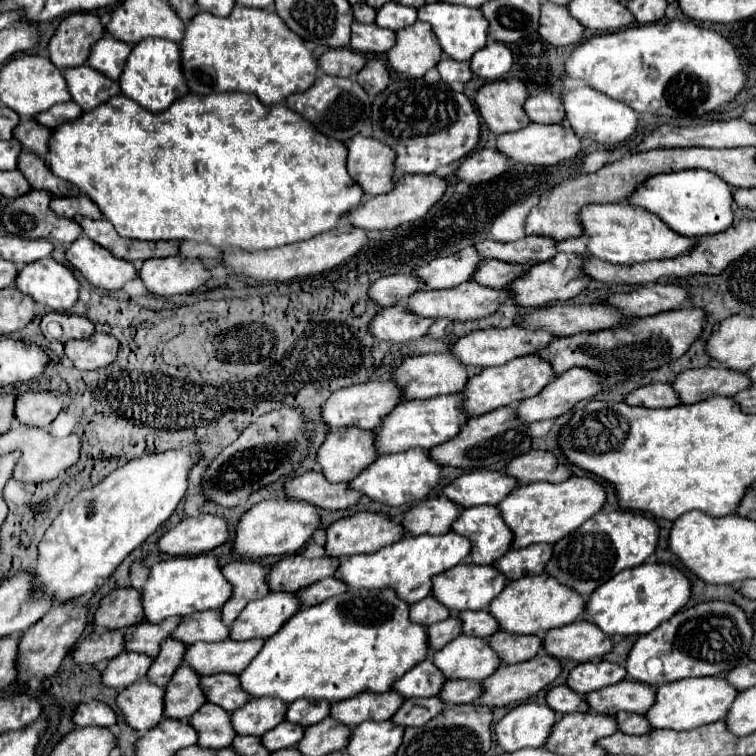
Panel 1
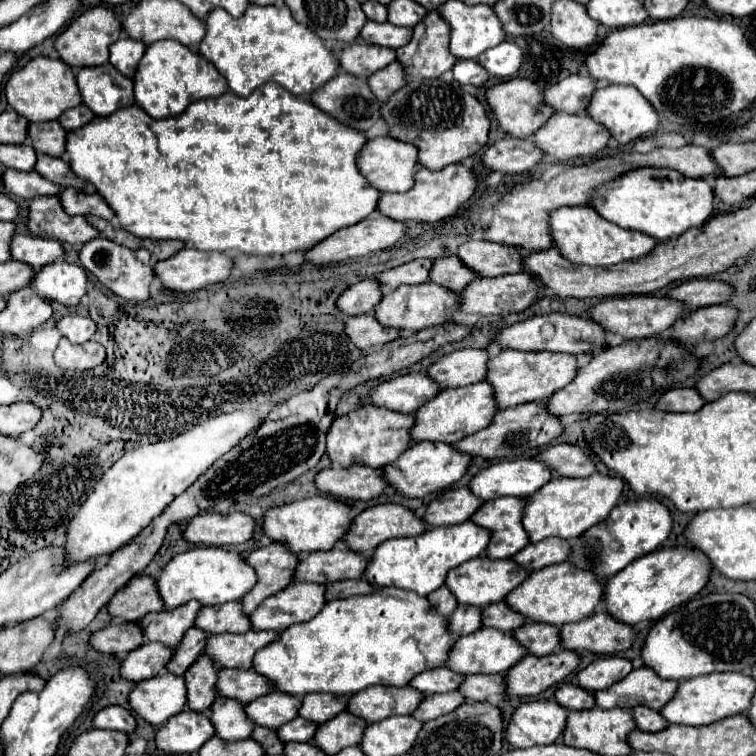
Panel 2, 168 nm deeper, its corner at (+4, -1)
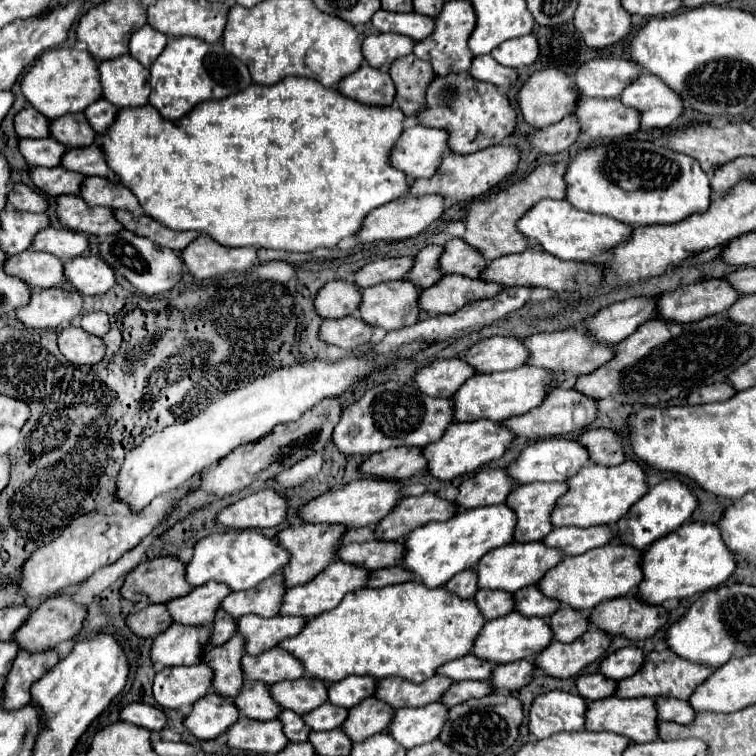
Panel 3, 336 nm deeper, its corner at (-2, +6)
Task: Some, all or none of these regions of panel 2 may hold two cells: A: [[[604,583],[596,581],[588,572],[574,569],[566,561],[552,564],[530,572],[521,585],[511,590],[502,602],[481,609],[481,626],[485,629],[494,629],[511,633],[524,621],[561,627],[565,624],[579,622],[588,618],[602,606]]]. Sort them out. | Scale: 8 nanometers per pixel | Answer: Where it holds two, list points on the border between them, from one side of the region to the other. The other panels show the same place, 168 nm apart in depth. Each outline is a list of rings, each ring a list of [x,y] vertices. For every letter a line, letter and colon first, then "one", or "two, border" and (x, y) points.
A: two, border (502, 602), (513, 611), (524, 620)

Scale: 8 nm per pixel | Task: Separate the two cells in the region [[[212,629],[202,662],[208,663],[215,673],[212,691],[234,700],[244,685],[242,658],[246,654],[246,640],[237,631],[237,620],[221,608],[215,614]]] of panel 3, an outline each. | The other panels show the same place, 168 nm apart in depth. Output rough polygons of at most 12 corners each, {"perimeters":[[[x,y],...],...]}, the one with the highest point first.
{"perimeters":[[[218,609],[210,644],[227,643],[238,630],[237,620]],[[236,632],[210,644],[202,662],[215,673],[212,691],[236,699],[245,676],[246,640]]]}

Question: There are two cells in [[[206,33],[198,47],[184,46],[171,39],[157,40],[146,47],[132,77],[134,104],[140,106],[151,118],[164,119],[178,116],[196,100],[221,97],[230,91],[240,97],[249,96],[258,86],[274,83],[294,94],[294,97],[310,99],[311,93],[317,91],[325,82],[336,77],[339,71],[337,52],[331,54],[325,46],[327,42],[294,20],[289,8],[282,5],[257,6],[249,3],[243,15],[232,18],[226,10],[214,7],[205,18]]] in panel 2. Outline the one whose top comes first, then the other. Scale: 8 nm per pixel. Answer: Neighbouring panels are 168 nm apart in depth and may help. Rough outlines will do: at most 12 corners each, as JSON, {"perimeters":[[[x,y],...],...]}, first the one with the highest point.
{"perimeters":[[[282,5],[214,7],[195,51],[228,91],[310,99],[337,52]],[[171,39],[146,47],[134,104],[155,119],[228,92],[217,68]]]}

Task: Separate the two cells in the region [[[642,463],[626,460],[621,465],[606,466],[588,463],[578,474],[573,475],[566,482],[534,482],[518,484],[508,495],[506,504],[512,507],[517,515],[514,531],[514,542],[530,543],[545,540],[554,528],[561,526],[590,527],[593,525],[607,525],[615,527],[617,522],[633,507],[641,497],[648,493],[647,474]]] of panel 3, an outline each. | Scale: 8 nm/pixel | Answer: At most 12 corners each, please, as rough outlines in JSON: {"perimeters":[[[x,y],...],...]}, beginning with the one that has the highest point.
{"perimeters":[[[588,463],[554,528],[617,522],[648,493],[642,463]],[[567,482],[518,484],[514,542],[545,540]]]}

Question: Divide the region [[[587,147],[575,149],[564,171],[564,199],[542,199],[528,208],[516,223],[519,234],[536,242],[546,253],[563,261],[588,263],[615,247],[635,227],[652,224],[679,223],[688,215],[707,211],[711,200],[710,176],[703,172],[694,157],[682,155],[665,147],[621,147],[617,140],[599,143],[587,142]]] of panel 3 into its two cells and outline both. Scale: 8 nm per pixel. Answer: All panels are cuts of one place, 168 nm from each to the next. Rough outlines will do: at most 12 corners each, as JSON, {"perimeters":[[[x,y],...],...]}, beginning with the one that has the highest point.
{"perimeters":[[[617,140],[575,149],[564,199],[642,227],[707,211],[694,157]],[[539,200],[516,230],[555,258],[588,263],[632,227]]]}

